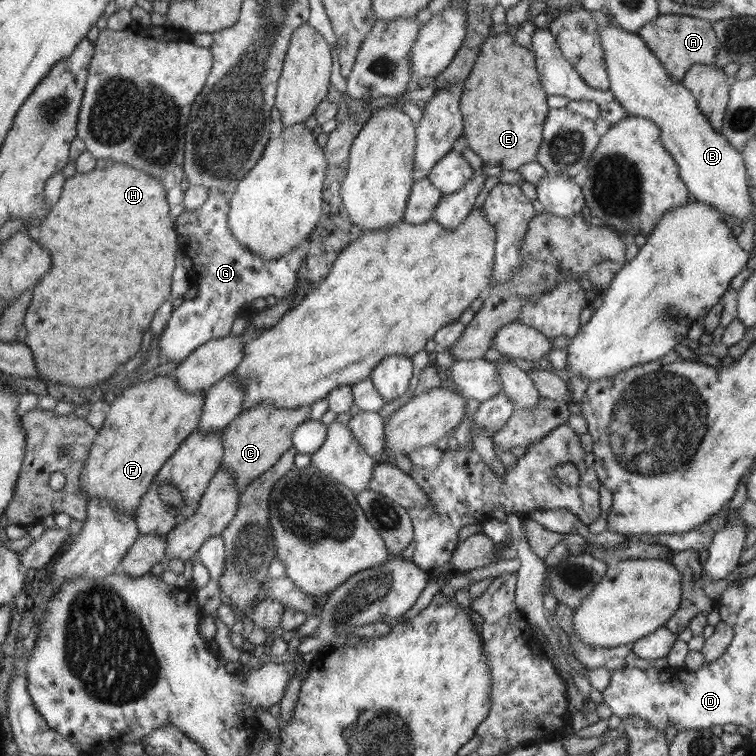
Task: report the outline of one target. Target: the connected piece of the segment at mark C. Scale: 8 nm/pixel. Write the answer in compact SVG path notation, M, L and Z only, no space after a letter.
M258 404L241 412L234 421L222 432L223 459L222 469L232 471L235 485L242 494L245 486L258 478L263 472L272 468L278 459L293 446L293 433L300 424L309 421L311 406L300 406L296 410L280 410L268 404Z

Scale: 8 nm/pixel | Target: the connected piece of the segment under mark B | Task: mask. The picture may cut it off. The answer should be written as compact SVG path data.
M610 22L605 28L598 28L598 36L600 36L604 49L606 70L611 84L609 86L610 92L630 116L647 118L660 128L660 142L676 161L680 178L684 181L689 192L698 201L716 207L722 215L736 216L742 221L748 218L754 210L754 203L748 193L747 170L742 153L734 148L722 134L712 128L708 119L700 112L692 93L667 73L659 58L637 34L628 33L615 23Z

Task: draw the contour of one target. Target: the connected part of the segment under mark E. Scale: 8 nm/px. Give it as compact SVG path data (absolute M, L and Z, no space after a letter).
M492 34L484 39L471 74L465 80L459 107L463 134L484 164L517 171L520 166L536 162L547 117L547 94L541 85L535 54L518 43L513 34Z

